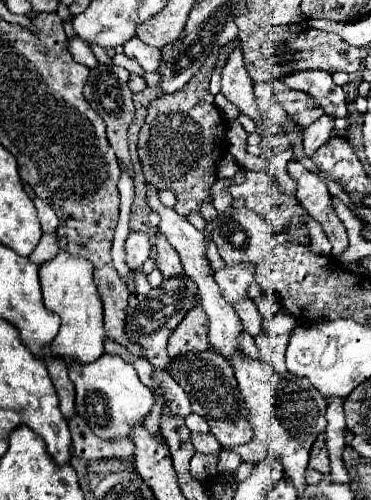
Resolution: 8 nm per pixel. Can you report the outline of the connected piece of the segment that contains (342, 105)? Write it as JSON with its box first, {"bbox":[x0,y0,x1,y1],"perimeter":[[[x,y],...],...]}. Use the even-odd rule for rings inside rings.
{"bbox":[281,70,351,138],"perimeter":[[[301,70],[285,76],[281,82],[293,90],[311,94],[315,102],[325,110],[325,114],[333,116],[333,136],[347,138],[347,132],[351,128],[351,122],[347,120],[347,100],[343,88],[331,80],[329,72]]]}

